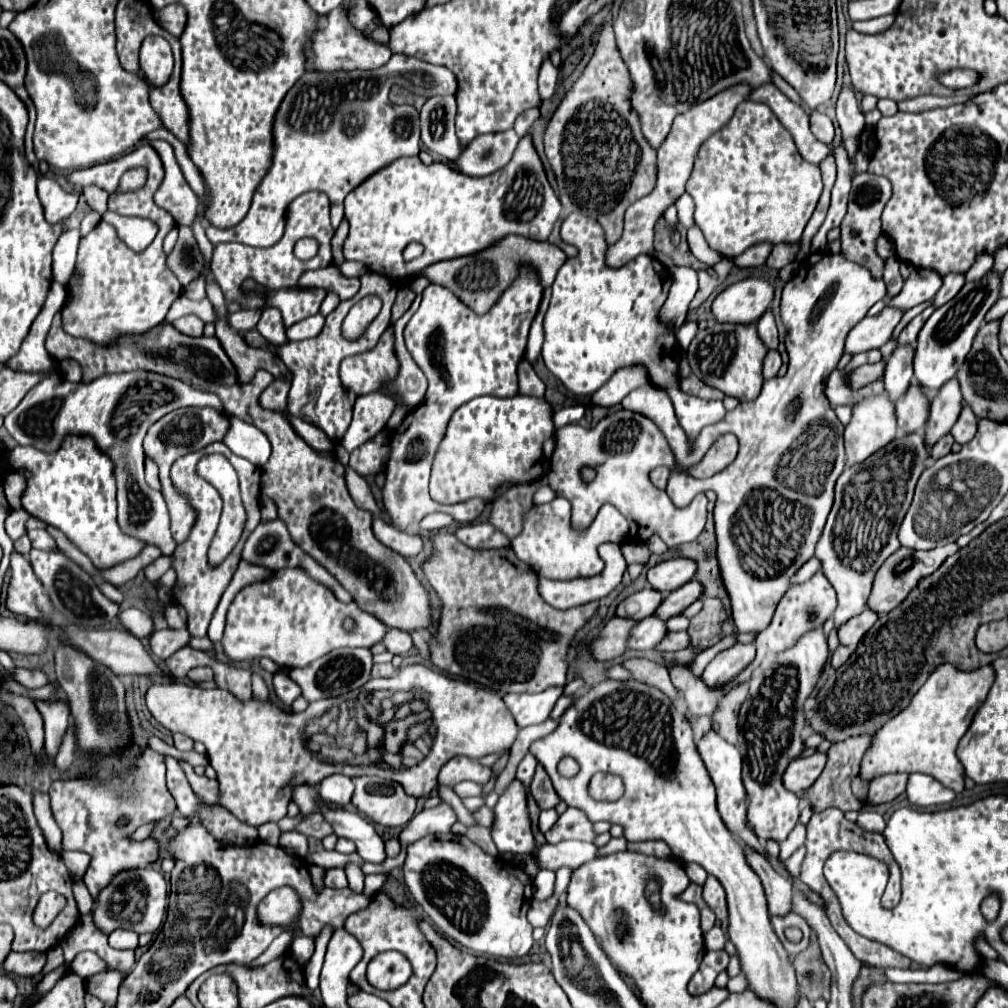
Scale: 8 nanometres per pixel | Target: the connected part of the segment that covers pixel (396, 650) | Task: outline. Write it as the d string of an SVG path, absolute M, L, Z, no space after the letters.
M389 630L387 636L383 638L383 644L385 644L387 652L391 652L391 654L407 654L413 646L411 636L401 630Z

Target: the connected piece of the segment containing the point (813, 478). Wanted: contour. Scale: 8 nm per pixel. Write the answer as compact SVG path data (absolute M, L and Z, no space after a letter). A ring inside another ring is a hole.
M819 252L819 254L811 254L809 258L805 258L799 272L783 288L783 296L781 296L781 320L783 320L785 330L787 330L785 348L789 354L787 374L783 377L776 376L764 380L763 390L753 402L745 402L745 404L741 402L733 412L727 412L721 422L717 422L713 426L705 426L693 442L689 440L685 430L679 426L675 412L673 412L673 404L669 400L669 394L665 394L665 390L657 390L657 386L647 382L623 398L623 408L649 416L663 430L663 434L669 440L669 446L671 446L671 450L681 466L681 472L673 472L669 478L669 484L667 484L669 498L679 508L685 508L693 500L695 494L705 492L705 490L717 492L717 506L715 506L717 560L719 560L723 586L725 586L729 600L731 600L731 616L733 616L733 622L735 622L739 632L753 632L753 630L761 632L769 626L773 612L789 586L789 578L799 570L799 566L803 566L815 554L815 544L821 536L821 530L823 530L825 520L829 516L829 510L833 506L835 480L841 476L843 466L845 466L843 424L837 420L833 408L829 406L829 400L825 396L825 382L827 382L829 374L835 370L839 358L843 356L843 346L845 346L845 338L847 338L849 330L859 320L865 318L865 314L869 312L869 308L875 302L883 300L885 296L887 296L885 282L875 280L873 274L869 274L869 270L865 270L865 266L861 266L857 262L849 262L841 252L839 254ZM725 432L733 432L739 438L741 446L739 446L739 454L737 454L735 462L707 480L695 480L689 474L685 474L683 468L691 466L691 462L699 462L703 458L703 454L709 450L709 446L713 444L713 440ZM793 442L795 442L795 446L801 444L801 462L809 462L811 458L807 456L805 450L815 448L815 472L811 472L811 476L807 476L805 470L797 470L791 476L783 474L783 472L793 470L791 468L793 460L789 460L787 464L781 462L783 454L789 456L789 452L795 448ZM755 490L779 494L779 496L763 496L763 500L765 500L767 510L769 510L769 506L781 508L781 522L755 522L757 502L761 498L761 496L751 496Z

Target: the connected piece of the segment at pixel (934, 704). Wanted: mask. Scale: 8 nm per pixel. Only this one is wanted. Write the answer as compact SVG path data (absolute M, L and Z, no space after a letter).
M947 662L937 666L927 678L927 682L913 696L911 704L873 734L871 746L867 748L861 762L861 780L871 782L881 774L893 772L921 772L933 776L943 786L959 794L965 786L965 772L961 762L957 760L955 748L963 738L965 730L969 728L973 714L987 698L993 680L995 672L991 666L983 666L981 670L971 672L961 672Z

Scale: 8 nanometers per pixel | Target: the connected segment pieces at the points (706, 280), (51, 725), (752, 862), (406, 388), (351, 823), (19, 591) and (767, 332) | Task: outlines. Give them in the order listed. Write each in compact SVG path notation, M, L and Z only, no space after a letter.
M699 270L699 290L697 290L697 294L695 294L693 302L691 302L691 310L701 306L709 298L709 294L717 288L717 284L719 284L717 278L713 278L707 270Z
M49 700L37 702L39 712L45 720L45 756L47 760L55 760L62 738L69 726L68 709L65 700Z
M745 848L747 864L753 868L753 872L761 878L761 884L767 894L769 914L771 916L783 916L791 912L791 898L793 898L793 882L789 876L785 876L781 870L773 866L765 854L755 852L751 848Z
M421 294L417 295L411 304L411 308L393 324L393 328L395 328L395 350L397 350L397 358L401 362L401 370L399 370L397 380L393 380L385 386L383 394L399 394L403 398L403 404L397 404L397 410L389 418L389 422L387 422L389 430L395 430L403 422L409 408L417 406L421 402L421 398L425 396L425 390L427 390L427 378L425 378L423 370L417 366L417 362L413 362L413 356L409 354L409 350L405 346L405 338L403 338L403 330L405 330L407 322L411 320L411 316L417 312L421 300Z
M319 800L321 814L325 820L335 828L337 836L345 836L357 844L357 854L371 864L383 864L387 854L385 854L385 844L383 838L375 832L373 824L367 822L363 816L349 812L345 808L339 810L329 810L323 800Z
M11 556L11 582L7 590L7 608L15 614L23 614L29 620L49 618L53 614L53 606L41 582L33 574L31 564L25 556Z
M771 308L765 312L765 316L759 318L757 330L759 330L759 336L761 336L761 340L765 342L767 348L777 348L777 344L779 344L779 340L777 340L777 324L775 324L775 316L773 316Z

